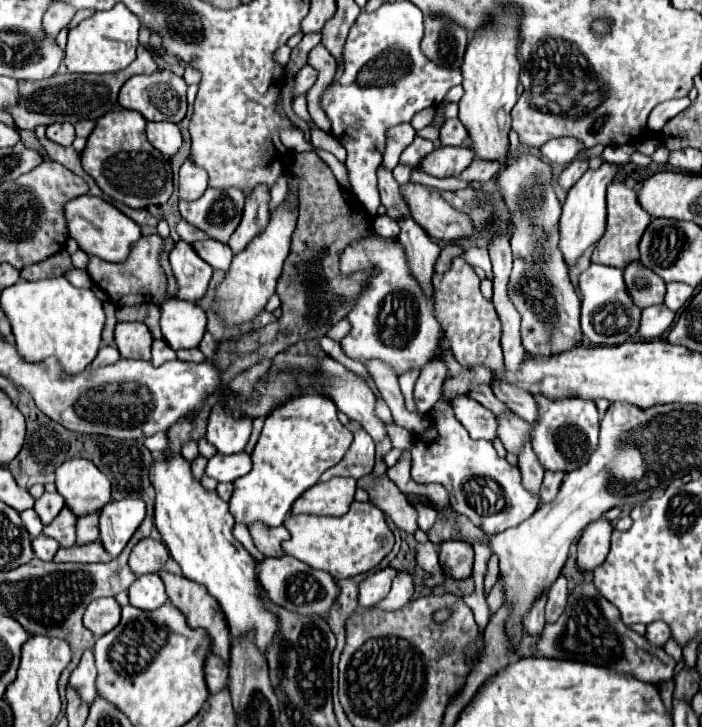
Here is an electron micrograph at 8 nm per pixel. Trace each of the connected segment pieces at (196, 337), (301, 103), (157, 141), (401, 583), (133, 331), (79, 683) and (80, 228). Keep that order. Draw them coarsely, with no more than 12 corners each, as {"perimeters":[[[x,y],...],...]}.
{"perimeters":[[[169,299],[161,331],[171,349],[199,347],[207,313]],[[307,95],[293,99],[293,111],[311,121],[307,113]],[[147,123],[147,139],[167,157],[181,147],[173,123]],[[399,569],[389,595],[377,607],[397,611],[413,595],[413,575]],[[117,323],[121,357],[151,359],[153,337],[143,323]],[[85,651],[69,685],[81,701],[91,705],[97,697],[93,653]],[[93,195],[67,203],[87,255],[127,261],[141,227]]]}

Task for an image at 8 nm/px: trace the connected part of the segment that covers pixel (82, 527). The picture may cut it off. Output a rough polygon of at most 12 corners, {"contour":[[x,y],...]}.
{"contour":[[99,513],[77,519],[77,543],[99,539]]}

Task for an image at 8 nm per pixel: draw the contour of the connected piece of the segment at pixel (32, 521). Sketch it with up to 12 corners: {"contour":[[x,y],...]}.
{"contour":[[33,509],[23,511],[21,519],[31,537],[41,535],[43,523]]}

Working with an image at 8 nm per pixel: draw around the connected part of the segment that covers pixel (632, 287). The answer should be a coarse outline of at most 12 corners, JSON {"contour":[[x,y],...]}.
{"contour":[[635,261],[625,285],[641,309],[663,303],[665,281]]}

